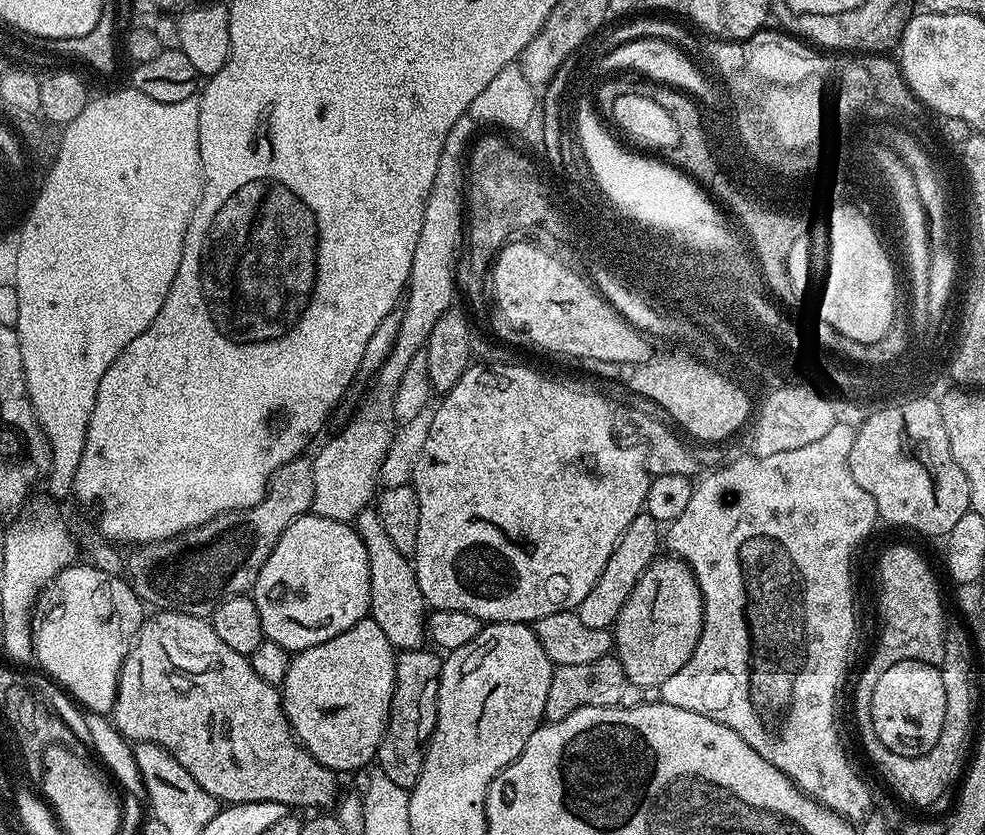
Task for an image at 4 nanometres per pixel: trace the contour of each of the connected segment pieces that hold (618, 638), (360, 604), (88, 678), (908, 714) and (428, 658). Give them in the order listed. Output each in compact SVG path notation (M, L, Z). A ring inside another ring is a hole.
M657 555L636 580L614 625L614 655L620 661L625 681L645 690L659 689L666 678L674 678L686 666L703 629L704 603L695 574L675 556Z
M313 514L300 516L294 522L290 522L290 526L286 526L282 538L278 538L274 550L266 558L266 562L254 578L253 584L256 585L250 589L250 595L252 601L258 606L258 618L262 618L262 630L265 637L278 642L278 646L288 649L289 653L292 654L300 652L303 648L318 646L322 642L326 642L346 630L350 630L350 626L354 626L359 620L365 619L369 615L370 605L372 603L372 599L370 598L370 570L368 569L368 559L366 558L366 546L359 534L356 533L355 527L351 523L335 521L332 518L318 517Z
M77 562L72 567L62 570L50 581L47 596L48 609L41 620L39 617L32 630L32 655L35 663L40 663L49 672L45 673L81 708L89 713L111 713L116 704L116 691L124 659L128 657L132 641L146 619L145 605L127 579L106 574L106 570L98 570L91 562Z
M914 660L890 666L874 685L870 712L883 745L898 755L926 754L938 741L946 720L946 686L942 686L939 667Z
M427 647L410 648L401 651L396 657L396 681L392 705L388 715L388 725L380 747L376 749L379 771L386 774L398 786L411 790L418 782L422 770L424 751L432 738L436 725L438 706L438 686L444 665L441 653L436 650L427 652Z

